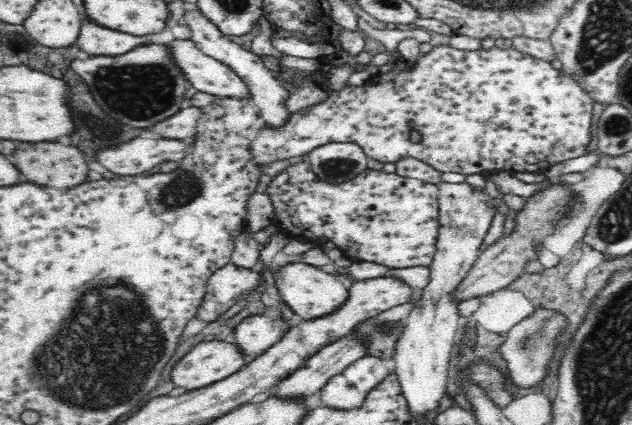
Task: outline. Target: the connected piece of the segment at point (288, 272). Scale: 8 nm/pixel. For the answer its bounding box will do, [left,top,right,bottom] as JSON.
[275,261,349,321]

